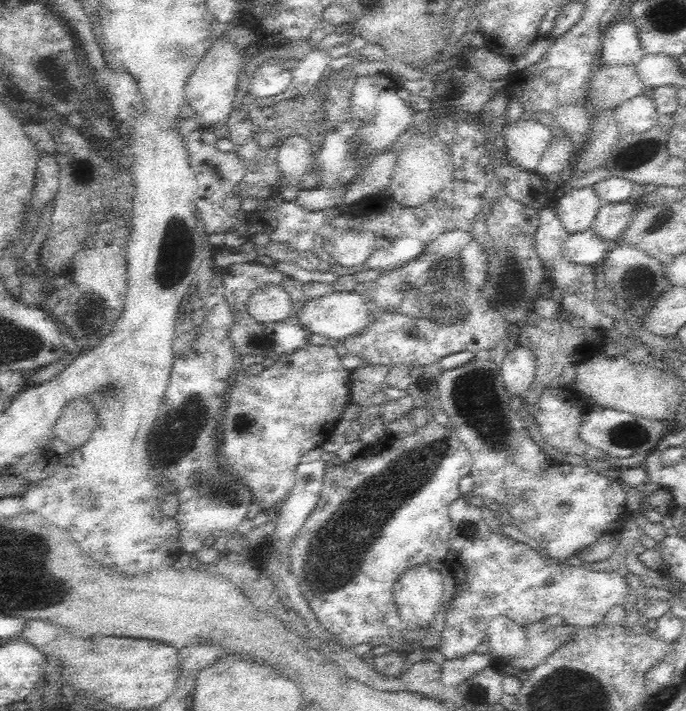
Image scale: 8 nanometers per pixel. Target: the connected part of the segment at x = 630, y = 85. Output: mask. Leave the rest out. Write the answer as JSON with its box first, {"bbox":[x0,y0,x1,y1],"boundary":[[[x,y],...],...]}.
{"bbox":[588,66,644,110],"boundary":[[[600,66],[588,82],[588,102],[596,110],[616,108],[622,102],[644,92],[644,84],[638,78],[634,66]]]}

